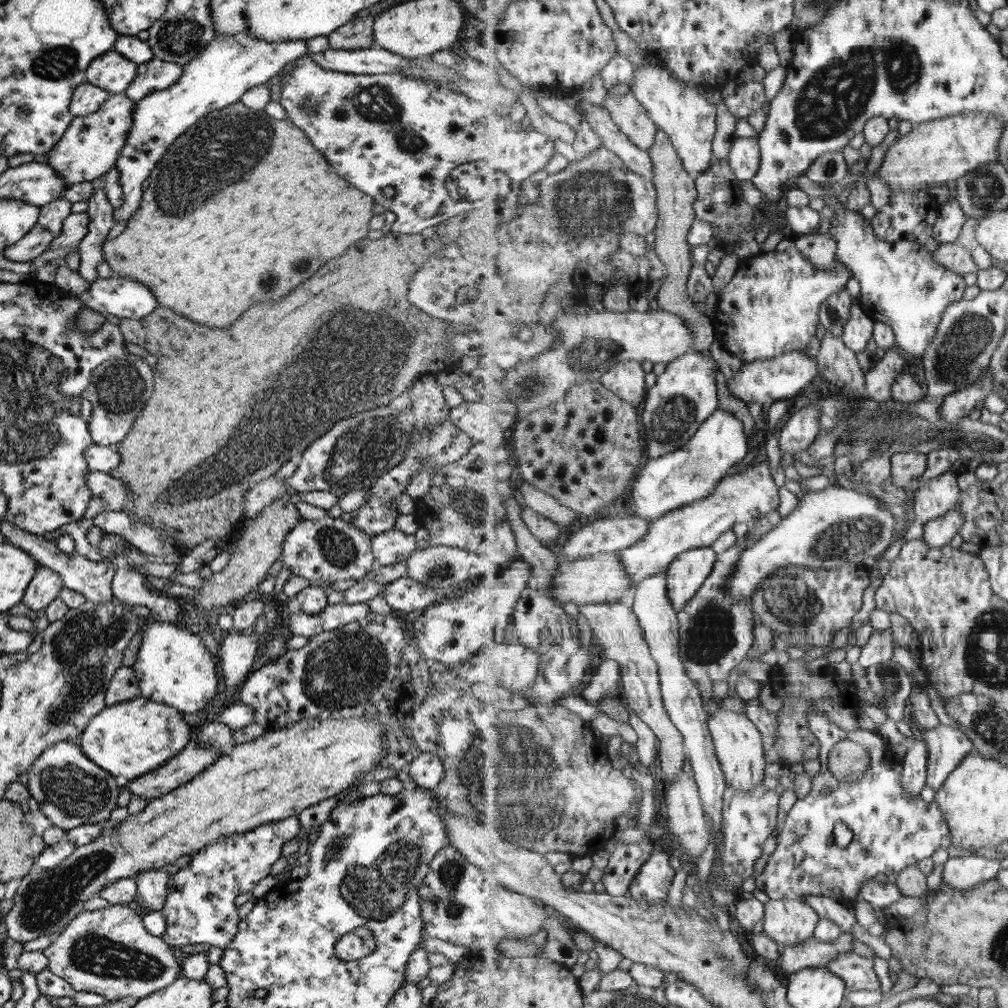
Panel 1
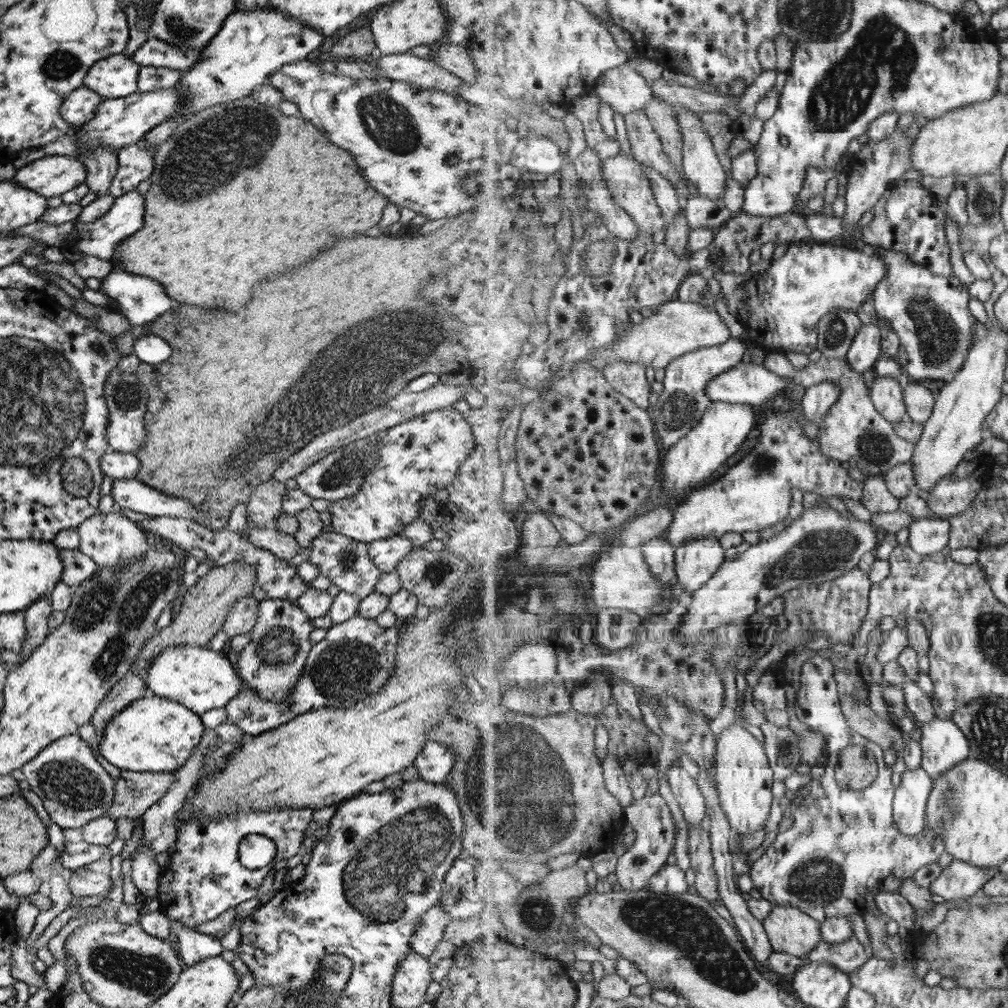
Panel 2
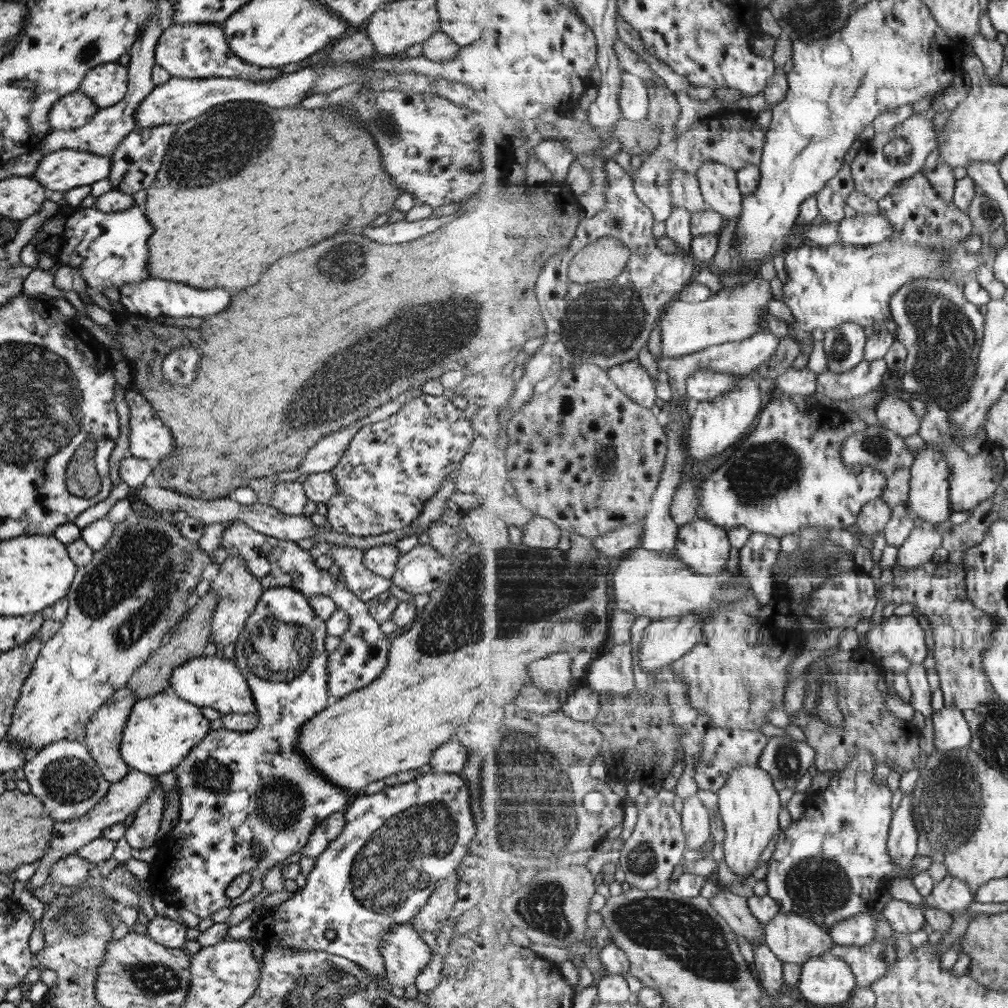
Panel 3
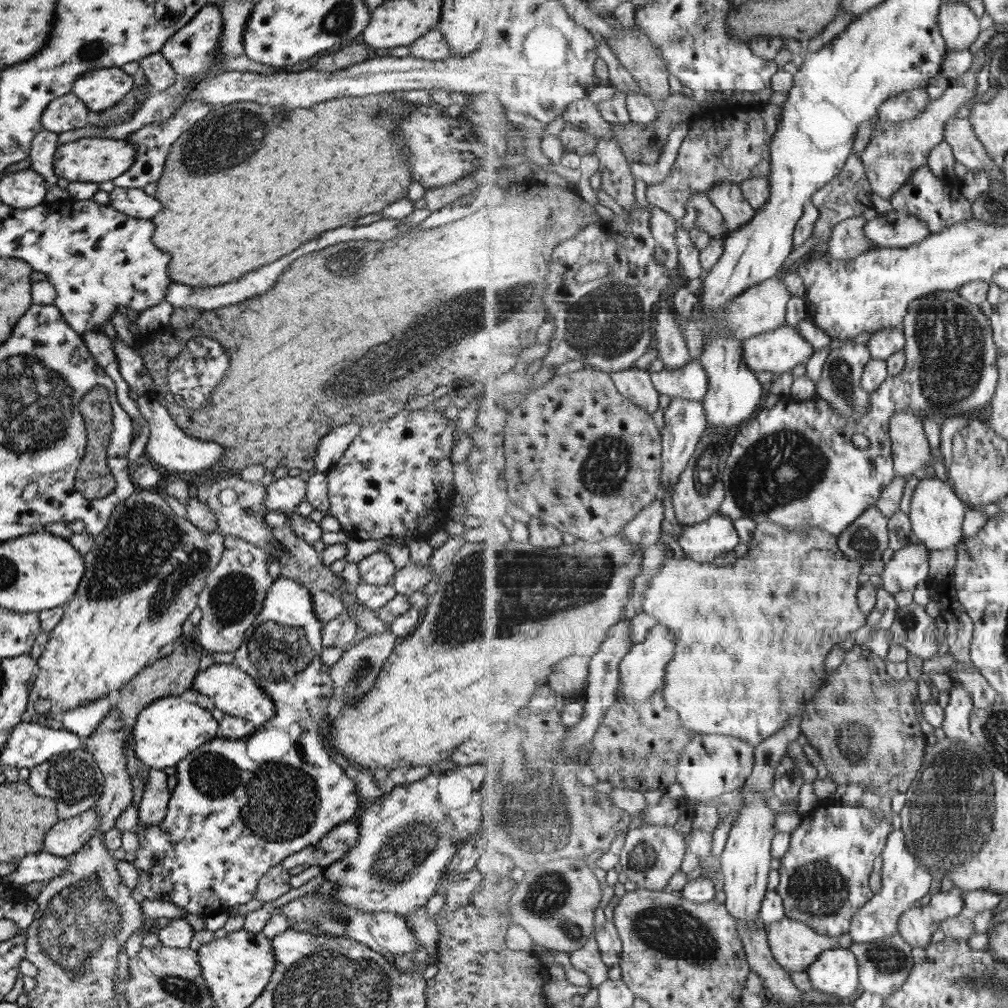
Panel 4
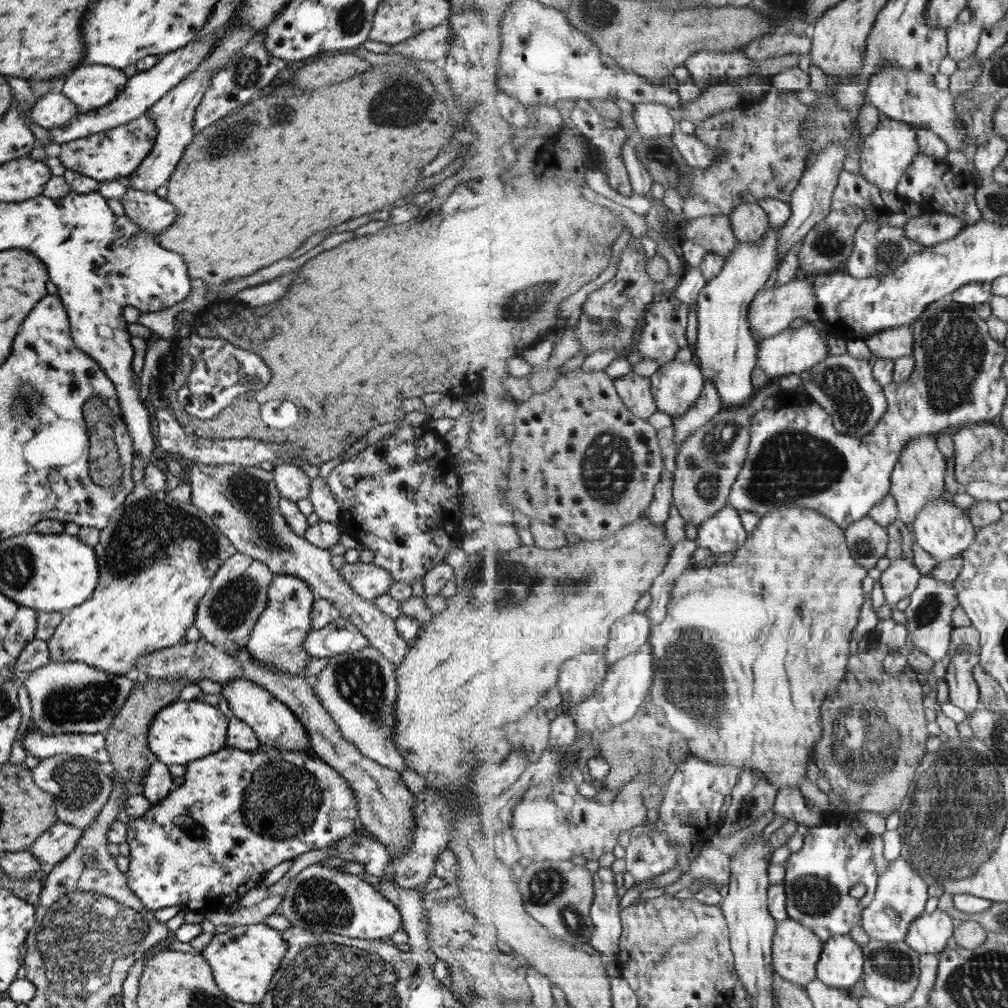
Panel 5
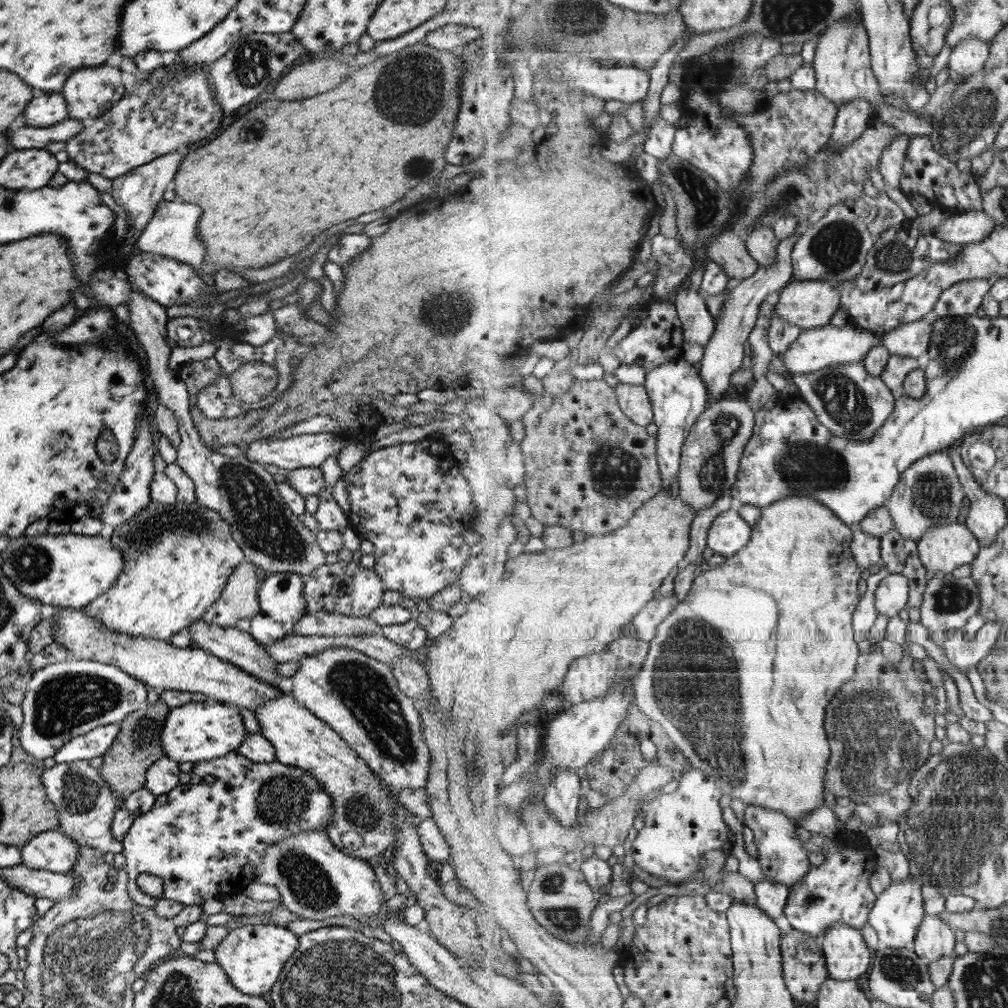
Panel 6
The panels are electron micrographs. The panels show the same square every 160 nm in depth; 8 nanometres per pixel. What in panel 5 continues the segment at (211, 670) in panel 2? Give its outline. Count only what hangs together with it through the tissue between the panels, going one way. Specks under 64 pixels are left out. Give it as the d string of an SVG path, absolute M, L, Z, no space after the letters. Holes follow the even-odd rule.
M242 677L221 685L221 694L235 718L241 720L254 732L255 739L265 748L281 751L305 751L314 753L306 732L288 706L279 702L267 689Z

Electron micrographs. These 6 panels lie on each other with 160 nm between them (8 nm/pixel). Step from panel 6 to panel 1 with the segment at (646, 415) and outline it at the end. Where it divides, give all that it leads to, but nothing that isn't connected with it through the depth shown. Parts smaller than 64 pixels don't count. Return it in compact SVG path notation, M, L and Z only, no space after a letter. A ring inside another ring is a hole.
M621 361L612 365L600 379L605 386L636 407L643 405L648 388L645 384L645 370L639 361Z

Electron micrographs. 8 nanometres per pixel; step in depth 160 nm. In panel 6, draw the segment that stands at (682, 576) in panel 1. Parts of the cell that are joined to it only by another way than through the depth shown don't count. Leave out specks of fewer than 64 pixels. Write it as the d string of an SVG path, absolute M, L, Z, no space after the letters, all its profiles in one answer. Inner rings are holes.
M729 509L719 514L708 534L708 547L724 559L731 558L752 541L753 528L740 516L739 510Z

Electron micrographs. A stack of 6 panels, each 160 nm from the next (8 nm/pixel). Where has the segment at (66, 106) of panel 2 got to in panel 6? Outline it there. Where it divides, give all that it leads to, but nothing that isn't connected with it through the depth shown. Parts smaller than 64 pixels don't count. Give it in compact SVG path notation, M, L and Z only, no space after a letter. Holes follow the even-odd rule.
M60 92L42 93L30 99L22 115L25 127L43 128L67 118L67 110Z

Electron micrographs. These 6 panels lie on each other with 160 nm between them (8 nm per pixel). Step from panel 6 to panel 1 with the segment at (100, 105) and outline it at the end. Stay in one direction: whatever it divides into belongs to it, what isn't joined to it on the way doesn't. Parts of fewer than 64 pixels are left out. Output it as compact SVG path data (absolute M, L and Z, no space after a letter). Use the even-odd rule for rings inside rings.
M111 50L90 60L83 73L85 82L114 95L123 93L129 86L136 73L136 64Z

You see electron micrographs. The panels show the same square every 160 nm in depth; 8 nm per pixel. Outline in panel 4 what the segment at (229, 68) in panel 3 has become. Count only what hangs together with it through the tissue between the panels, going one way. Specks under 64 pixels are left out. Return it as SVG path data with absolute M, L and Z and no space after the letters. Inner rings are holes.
M215 7L200 8L193 17L191 17L181 28L177 30L163 46L160 53L169 63L173 72L179 77L198 76L210 69L214 56L219 54L217 41L221 37L222 24L219 20L219 10Z

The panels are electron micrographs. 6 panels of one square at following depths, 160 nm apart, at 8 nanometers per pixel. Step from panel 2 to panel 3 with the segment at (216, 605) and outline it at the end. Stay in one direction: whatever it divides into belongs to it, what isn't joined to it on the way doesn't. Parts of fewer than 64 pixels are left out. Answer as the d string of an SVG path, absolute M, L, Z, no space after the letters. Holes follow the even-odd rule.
M207 590L205 596L199 598L197 604L185 613L181 620L171 630L169 641L163 646L158 646L146 659L141 663L139 668L133 671L129 677L126 686L134 692L134 697L142 699L161 692L166 692L168 688L168 678L172 673L173 667L183 664L199 655L214 655L216 647L210 641L210 622L212 619L213 609L217 603L217 594L213 590Z

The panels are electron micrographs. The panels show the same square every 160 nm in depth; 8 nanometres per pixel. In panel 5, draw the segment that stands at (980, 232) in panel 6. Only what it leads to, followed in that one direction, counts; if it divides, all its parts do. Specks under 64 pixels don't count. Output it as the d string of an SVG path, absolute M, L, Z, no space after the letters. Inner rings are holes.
M924 213L904 224L904 235L927 247L952 239L969 225L962 218L943 213Z

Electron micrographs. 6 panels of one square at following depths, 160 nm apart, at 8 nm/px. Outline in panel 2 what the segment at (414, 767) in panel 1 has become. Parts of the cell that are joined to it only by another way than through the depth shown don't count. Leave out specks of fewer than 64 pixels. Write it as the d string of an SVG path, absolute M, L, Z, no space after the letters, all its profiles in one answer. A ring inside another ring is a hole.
M429 741L413 759L418 778L425 782L444 782L453 766L453 751L437 742Z

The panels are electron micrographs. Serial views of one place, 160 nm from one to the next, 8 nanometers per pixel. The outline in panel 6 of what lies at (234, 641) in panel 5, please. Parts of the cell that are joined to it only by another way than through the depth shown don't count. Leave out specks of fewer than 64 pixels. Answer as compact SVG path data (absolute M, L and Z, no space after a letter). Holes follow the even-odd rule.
M241 561L227 577L221 596L200 616L207 624L223 627L244 626L257 613L258 576L256 566Z

